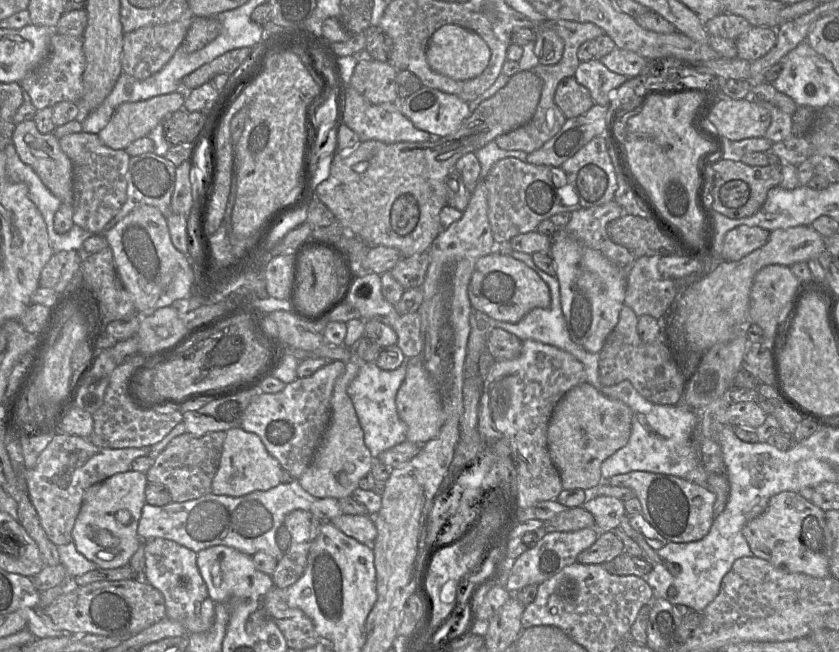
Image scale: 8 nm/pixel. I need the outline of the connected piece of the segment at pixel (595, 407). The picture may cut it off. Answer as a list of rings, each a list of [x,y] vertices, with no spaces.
[[[583,382],[568,390],[556,404],[547,427],[549,456],[559,472],[563,489],[585,490],[598,485],[601,481],[602,462],[627,444],[631,425],[631,409],[619,400],[608,398],[591,384]]]

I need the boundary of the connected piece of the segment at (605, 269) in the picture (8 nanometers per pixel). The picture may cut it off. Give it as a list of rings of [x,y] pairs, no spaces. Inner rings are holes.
[[[558,228],[550,237],[550,255],[555,262],[556,277],[560,285],[561,306],[566,326],[573,342],[588,352],[599,353],[618,323],[626,296],[627,274],[624,269],[610,262],[599,251],[591,249],[571,237],[564,228]]]

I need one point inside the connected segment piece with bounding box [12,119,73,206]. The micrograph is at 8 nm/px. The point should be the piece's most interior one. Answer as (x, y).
(42, 152)

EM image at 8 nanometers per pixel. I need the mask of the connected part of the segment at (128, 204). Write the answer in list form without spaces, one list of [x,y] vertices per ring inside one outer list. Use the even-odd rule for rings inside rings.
[[[154,152],[131,157],[126,174],[127,200],[118,214],[105,226],[104,231],[110,230],[130,212],[143,205],[156,207],[166,218],[170,216],[173,213],[171,200],[175,186],[175,169],[169,160]]]

